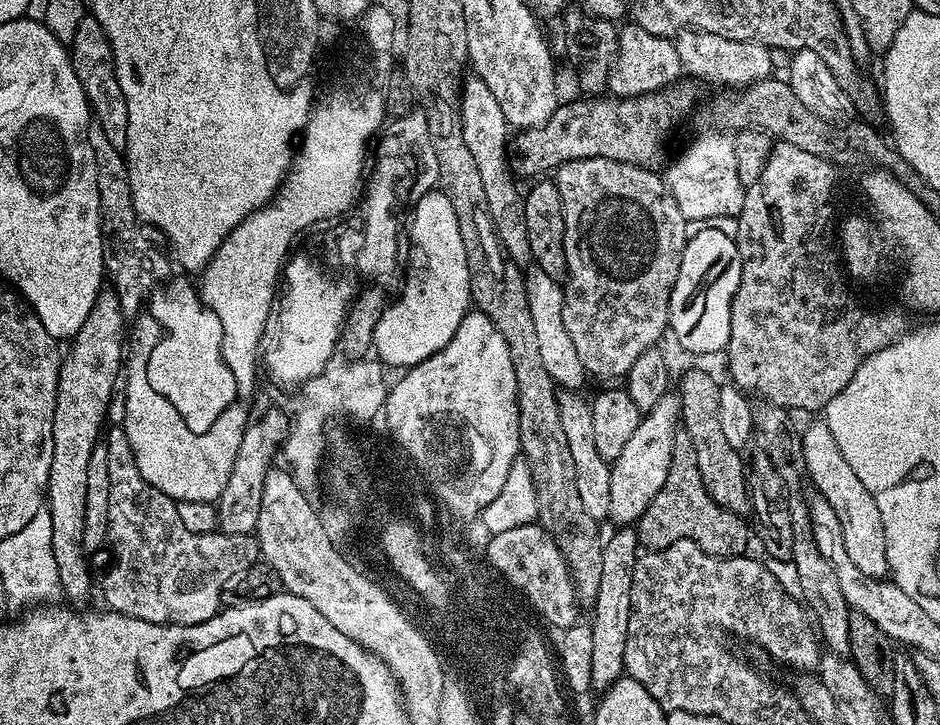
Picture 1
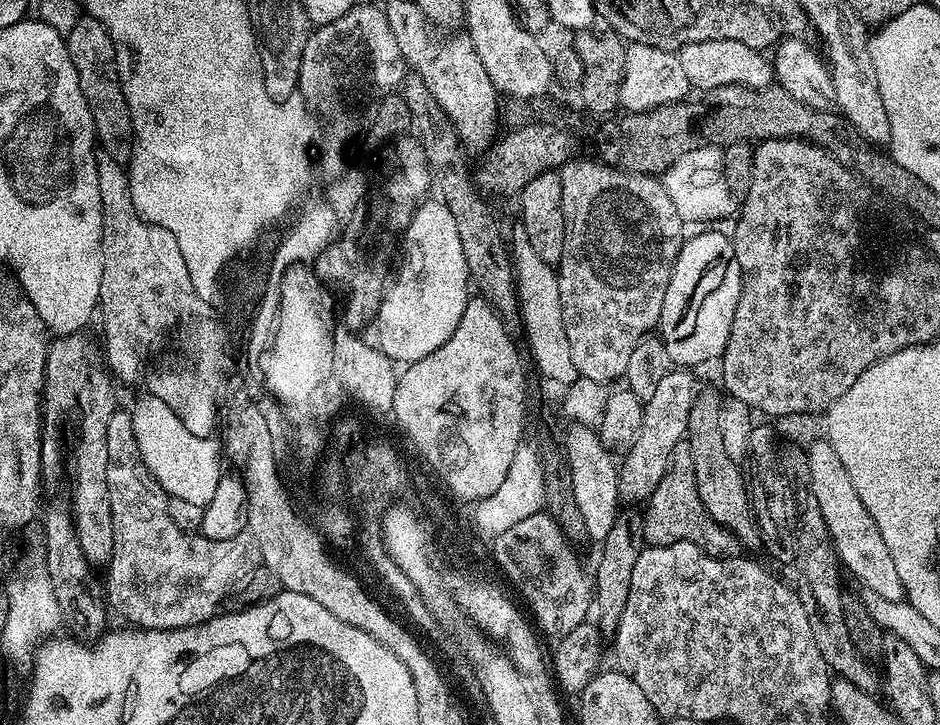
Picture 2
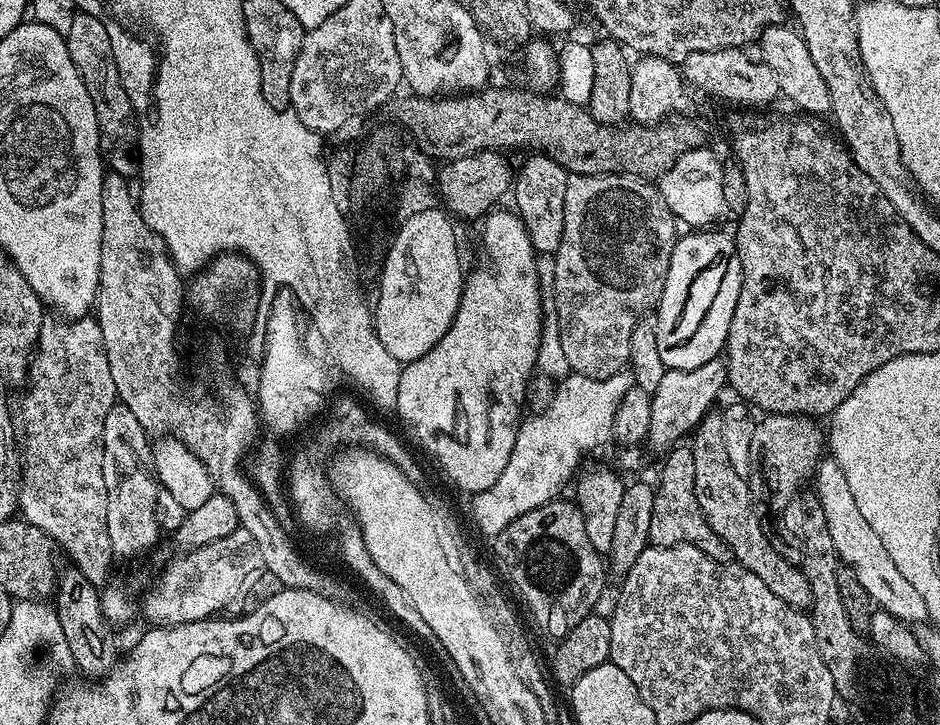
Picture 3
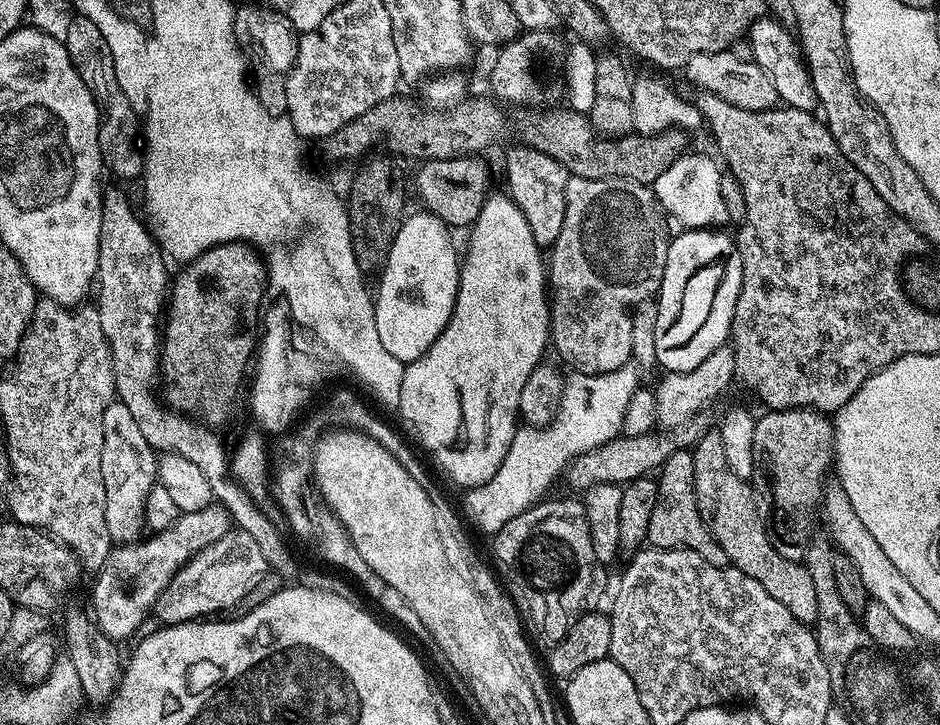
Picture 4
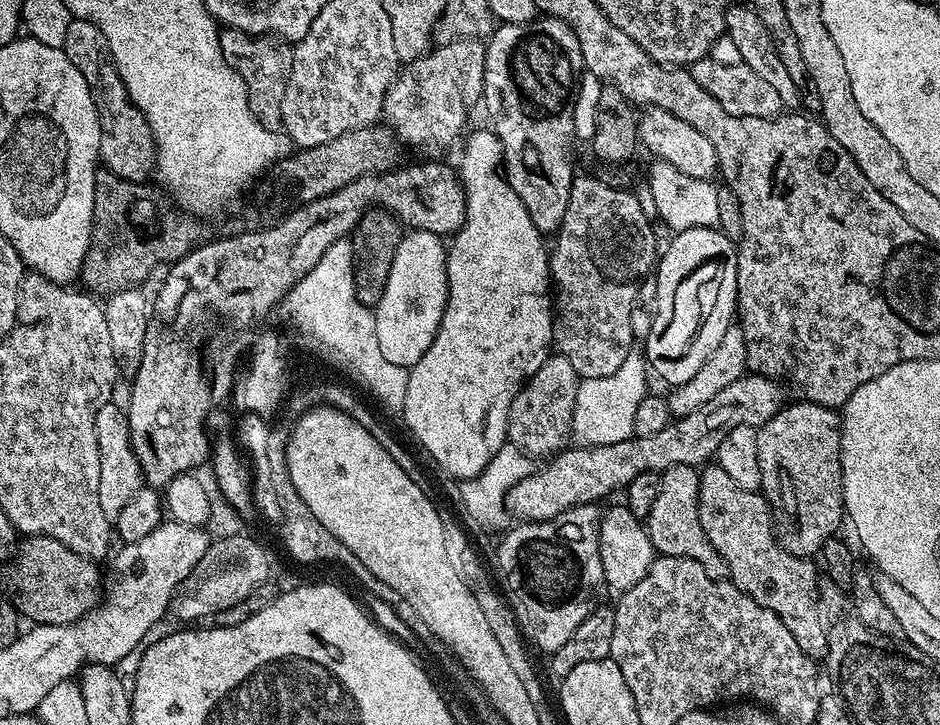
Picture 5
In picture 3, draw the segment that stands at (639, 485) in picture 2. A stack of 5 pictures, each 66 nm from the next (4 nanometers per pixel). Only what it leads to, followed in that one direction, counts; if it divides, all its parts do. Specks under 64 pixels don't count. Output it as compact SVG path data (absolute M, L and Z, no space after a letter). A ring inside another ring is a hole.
M717 358L706 362L702 366L698 366L698 370L674 370L669 368L662 374L662 382L659 383L658 388L650 393L652 401L650 402L650 430L648 431L647 443L653 444L656 448L667 450L680 440L684 435L687 437L689 433L695 429L696 425L704 419L707 413L715 404L716 395L719 394L723 388L726 388L726 381L728 378L728 365L723 359Z

